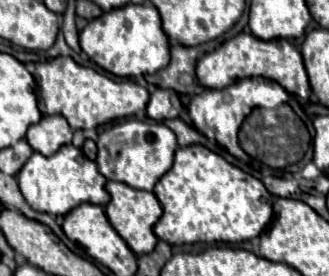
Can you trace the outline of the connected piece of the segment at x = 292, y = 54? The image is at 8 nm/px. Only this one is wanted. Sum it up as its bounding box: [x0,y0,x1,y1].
[196,33,310,99]

